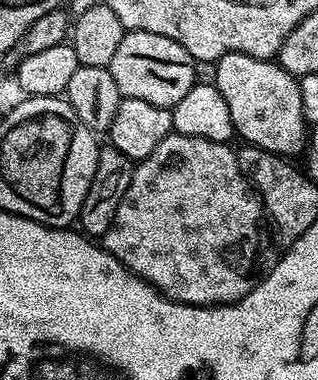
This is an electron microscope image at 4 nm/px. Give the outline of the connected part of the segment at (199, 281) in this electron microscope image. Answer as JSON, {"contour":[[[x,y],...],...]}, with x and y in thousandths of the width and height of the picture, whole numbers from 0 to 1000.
{"contour":[[[535,350],[522,366],[500,371],[500,382],[487,382],[487,392],[462,416],[440,421],[421,437],[412,487],[399,487],[399,508],[387,508],[387,529],[374,529],[362,582],[349,603],[336,603],[336,613],[324,621],[324,647],[399,708],[412,708],[440,734],[462,737],[497,766],[513,768],[528,787],[544,787],[553,797],[597,797],[616,808],[673,808],[692,797],[752,792],[767,776],[789,771],[789,761],[802,761],[802,750],[814,750],[821,737],[843,724],[865,689],[855,626],[862,629],[862,621],[840,584],[833,537],[821,532],[821,518],[808,511],[796,484],[752,445],[742,395],[720,376]]]}

